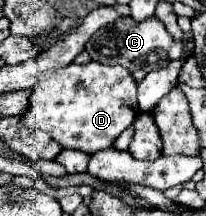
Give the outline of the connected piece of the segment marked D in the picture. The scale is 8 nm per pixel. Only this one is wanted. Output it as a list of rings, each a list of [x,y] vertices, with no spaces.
[[[88,62],[84,66],[70,64],[66,68],[46,72],[32,90],[26,114],[20,114],[18,118],[32,130],[48,132],[54,142],[64,148],[94,154],[96,150],[110,148],[114,140],[136,120],[136,116],[138,102],[132,74],[122,66]]]

